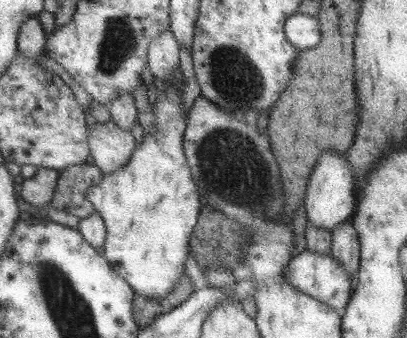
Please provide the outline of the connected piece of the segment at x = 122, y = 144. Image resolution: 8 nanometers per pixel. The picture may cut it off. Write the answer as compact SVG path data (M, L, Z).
M112 118L108 122L96 122L88 134L90 158L107 175L128 164L137 147L131 131L120 128Z

